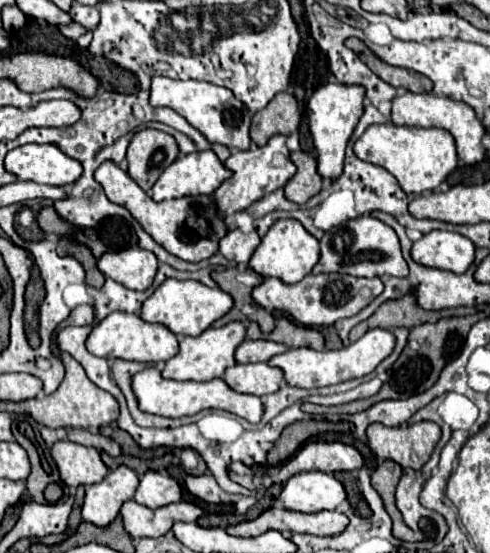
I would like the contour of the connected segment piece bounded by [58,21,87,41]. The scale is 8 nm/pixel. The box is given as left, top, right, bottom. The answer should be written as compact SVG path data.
M74 21L68 25L58 28L59 31L68 39L76 41L80 36L86 33L86 29Z

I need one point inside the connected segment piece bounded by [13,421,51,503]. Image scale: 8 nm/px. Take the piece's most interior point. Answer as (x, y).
(36, 482)

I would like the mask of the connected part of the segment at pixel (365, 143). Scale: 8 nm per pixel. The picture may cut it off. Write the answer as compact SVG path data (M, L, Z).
M393 123L371 125L353 145L355 155L361 161L381 165L401 185L405 193L421 195L425 191L433 191L445 177L457 167L457 151L453 137L437 127L421 129L421 127L397 127Z

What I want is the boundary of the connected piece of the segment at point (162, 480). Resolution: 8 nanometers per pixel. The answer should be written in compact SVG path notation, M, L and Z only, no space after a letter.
M147 471L143 475L133 499L149 509L159 509L161 505L181 501L181 487L169 475L159 475L155 471Z

